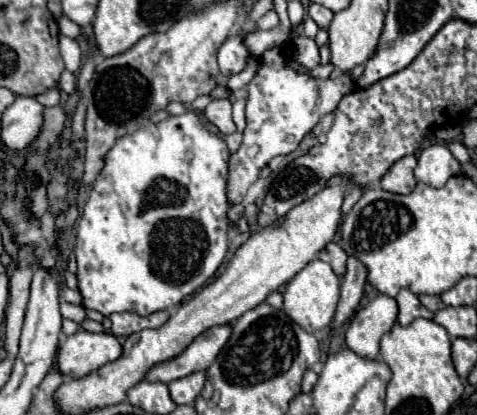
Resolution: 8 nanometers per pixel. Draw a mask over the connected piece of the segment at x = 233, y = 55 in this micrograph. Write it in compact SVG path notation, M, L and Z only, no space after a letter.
M239 32L235 36L229 36L223 46L219 48L219 70L223 76L237 74L245 68L245 62L249 58L247 48L243 46L245 32Z

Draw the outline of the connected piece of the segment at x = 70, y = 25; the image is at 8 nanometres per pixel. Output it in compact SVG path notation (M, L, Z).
M67 16L59 18L59 30L63 36L71 36L71 38L77 38L81 34L81 28L75 22L71 22Z

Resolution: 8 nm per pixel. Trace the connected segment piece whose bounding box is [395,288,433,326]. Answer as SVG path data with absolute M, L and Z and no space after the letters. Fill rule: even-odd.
M403 288L395 300L399 306L399 314L397 314L399 326L409 326L415 318L431 318L433 316L433 312L427 312L427 308L423 308L419 304L419 298L407 288Z

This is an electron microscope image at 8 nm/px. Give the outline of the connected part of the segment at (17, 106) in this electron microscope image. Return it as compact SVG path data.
M17 96L17 100L3 112L1 118L1 142L11 150L23 150L39 132L39 124L43 124L43 106L31 96Z

